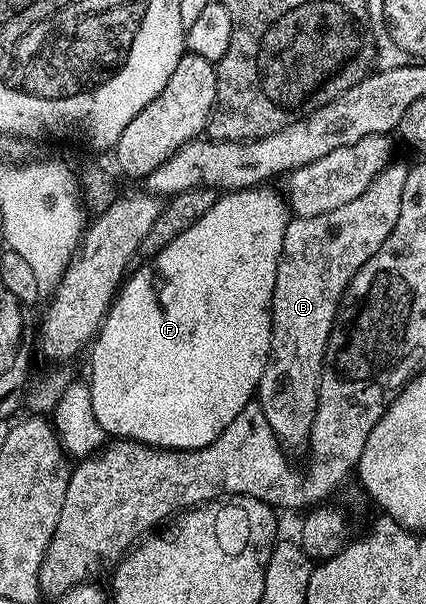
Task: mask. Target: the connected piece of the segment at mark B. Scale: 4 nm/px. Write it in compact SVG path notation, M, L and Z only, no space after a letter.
M392 161L375 178L373 185L357 197L357 201L349 201L349 205L341 205L341 209L333 209L317 217L295 217L287 224L271 298L271 352L265 373L261 373L257 392L257 402L265 413L265 421L269 421L270 428L284 448L299 447L310 440L311 426L319 408L325 353L331 343L331 330L339 317L343 295L355 274L369 261L369 257L373 257L373 253L381 249L381 245L385 245L385 237L393 233L393 225L397 225L397 217L401 213L401 193L405 193L408 170L408 164Z

